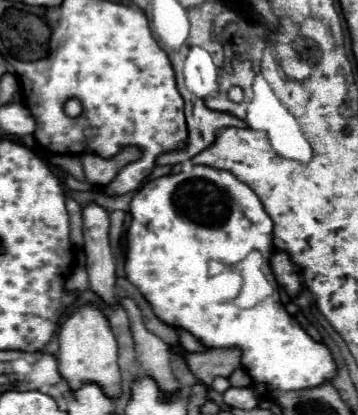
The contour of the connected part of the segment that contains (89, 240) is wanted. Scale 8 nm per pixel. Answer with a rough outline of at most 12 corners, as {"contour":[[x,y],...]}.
{"contour":[[82,207],[86,271],[90,287],[116,303],[114,257],[108,211]]}

